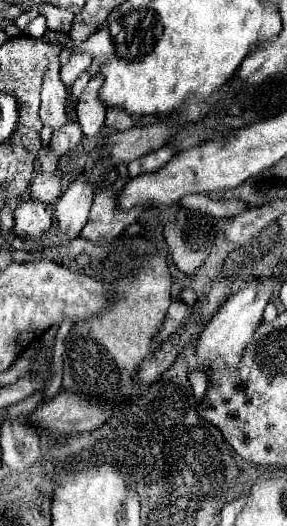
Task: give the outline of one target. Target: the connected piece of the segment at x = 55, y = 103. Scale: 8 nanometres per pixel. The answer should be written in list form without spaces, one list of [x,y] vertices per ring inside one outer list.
[[[57,56],[49,57],[47,71],[43,77],[43,89],[41,89],[41,109],[39,117],[43,125],[51,129],[59,129],[65,125],[65,101],[67,101],[67,89],[59,79],[59,58]]]

